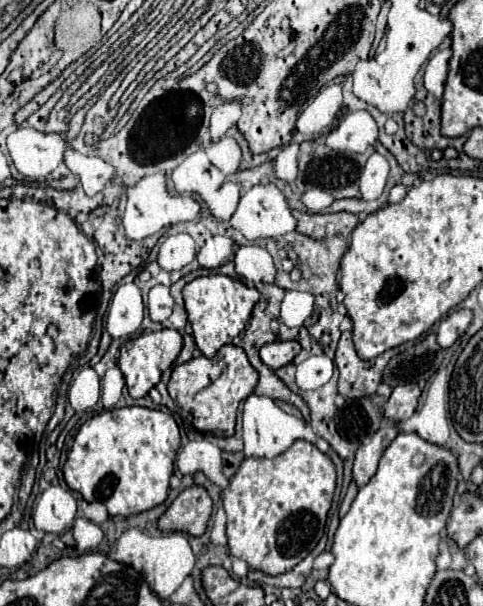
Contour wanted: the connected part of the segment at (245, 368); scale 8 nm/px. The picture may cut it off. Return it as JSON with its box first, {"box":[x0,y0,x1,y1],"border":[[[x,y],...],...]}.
{"box":[169,345,257,437],"border":[[[223,345],[213,359],[195,357],[183,365],[173,368],[169,379],[169,395],[177,401],[177,405],[191,413],[193,425],[201,433],[221,431],[225,437],[235,433],[235,415],[237,407],[243,399],[247,399],[257,385],[255,367],[249,363],[245,351],[237,345]]]}

